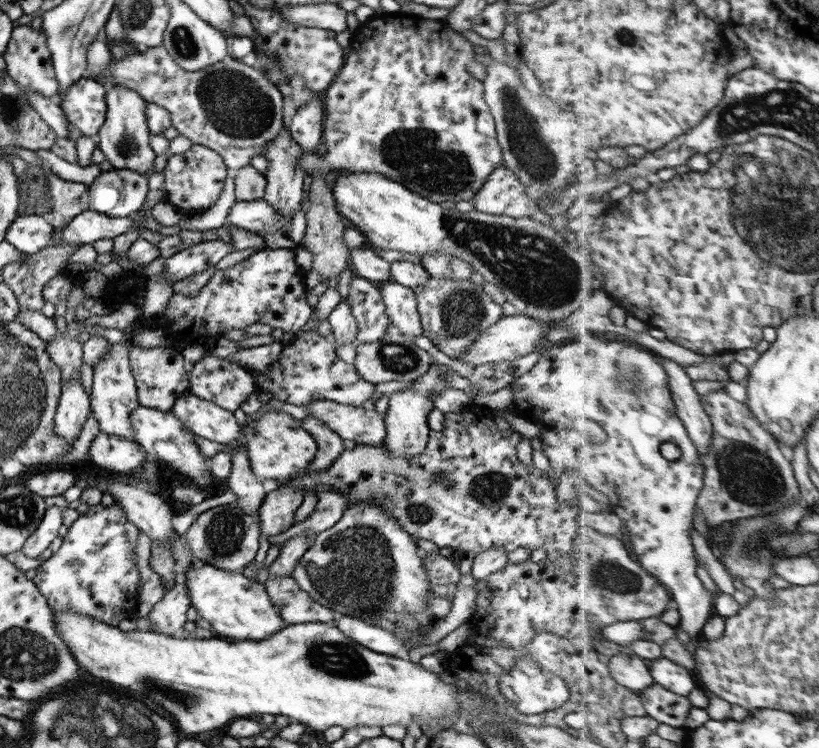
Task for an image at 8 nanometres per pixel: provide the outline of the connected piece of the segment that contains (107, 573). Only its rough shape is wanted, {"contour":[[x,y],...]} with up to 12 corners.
{"contour":[[88,506],[32,581],[52,610],[134,617],[139,531]]}

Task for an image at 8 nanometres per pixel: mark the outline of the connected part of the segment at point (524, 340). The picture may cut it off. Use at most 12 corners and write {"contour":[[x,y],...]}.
{"contour":[[525,314],[487,326],[458,356],[479,366],[520,360],[549,326]]}

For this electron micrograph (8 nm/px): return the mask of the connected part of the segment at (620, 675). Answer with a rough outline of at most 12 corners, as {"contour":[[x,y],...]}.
{"contour":[[637,654],[608,662],[614,680],[638,695],[655,684]]}

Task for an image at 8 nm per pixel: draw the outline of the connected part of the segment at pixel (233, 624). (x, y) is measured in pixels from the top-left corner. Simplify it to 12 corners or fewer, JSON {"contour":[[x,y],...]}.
{"contour":[[196,561],[190,606],[216,636],[263,641],[285,627],[264,585]]}

